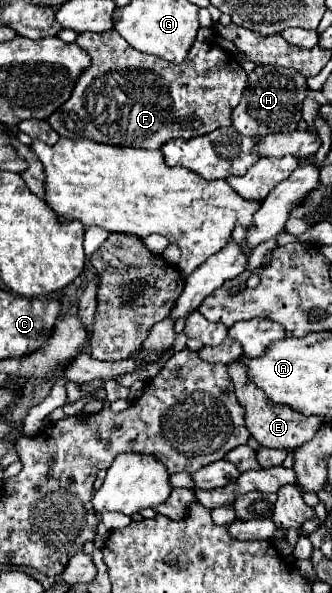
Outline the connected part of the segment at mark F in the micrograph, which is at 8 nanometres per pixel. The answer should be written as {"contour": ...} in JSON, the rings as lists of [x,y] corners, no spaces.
{"contour":[[[115,30],[79,34],[77,44],[93,58],[93,62],[81,74],[71,98],[47,118],[51,128],[63,138],[87,138],[99,144],[147,150],[161,148],[165,142],[175,138],[191,140],[221,126],[231,126],[231,110],[239,104],[247,84],[247,74],[241,64],[217,42],[195,42],[195,46],[189,50],[189,56],[181,64],[171,64],[163,58],[135,50]]]}

